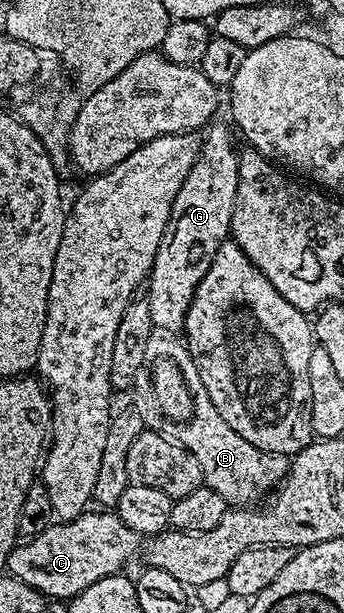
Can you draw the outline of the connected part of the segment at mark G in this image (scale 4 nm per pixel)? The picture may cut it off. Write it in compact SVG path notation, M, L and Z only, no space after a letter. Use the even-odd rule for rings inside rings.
M210 123L204 129L201 156L195 166L191 166L187 178L183 178L179 194L175 194L171 218L167 230L163 230L153 269L149 272L147 299L151 322L154 329L165 334L177 334L184 329L187 310L199 282L203 282L219 246L231 236L235 190L239 186L239 148L233 145L234 129L228 123L217 123Z

